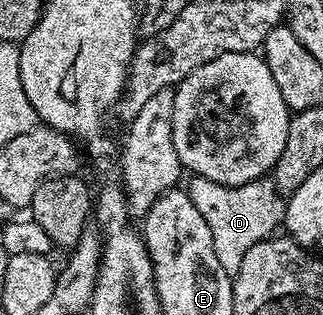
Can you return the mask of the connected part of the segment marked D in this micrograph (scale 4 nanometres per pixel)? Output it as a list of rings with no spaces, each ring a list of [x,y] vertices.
[[[193,176],[189,181],[189,185],[186,185],[187,195],[212,232],[216,257],[220,265],[233,275],[238,271],[248,249],[260,240],[269,238],[275,232],[273,230],[283,224],[286,215],[285,198],[269,176],[234,187],[219,185],[198,176]]]

